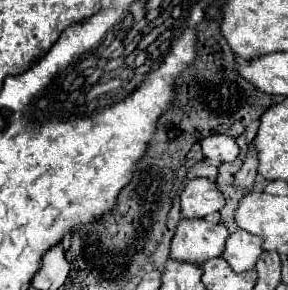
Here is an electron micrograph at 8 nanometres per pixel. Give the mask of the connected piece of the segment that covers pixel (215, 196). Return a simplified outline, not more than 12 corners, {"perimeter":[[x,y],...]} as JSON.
{"perimeter":[[194,178],[182,196],[182,218],[222,210],[224,196],[208,178]]}

